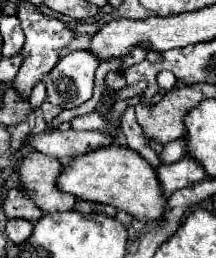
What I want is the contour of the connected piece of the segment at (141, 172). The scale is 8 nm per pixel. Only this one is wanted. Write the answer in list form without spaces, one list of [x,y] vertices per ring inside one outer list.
[[[108,145],[90,151],[88,155],[82,155],[78,159],[72,159],[62,171],[58,187],[66,193],[76,195],[78,199],[114,205],[116,209],[134,215],[142,223],[160,221],[166,213],[166,203],[168,203],[168,197],[162,191],[162,183],[158,179],[156,169],[136,151],[120,145]]]

